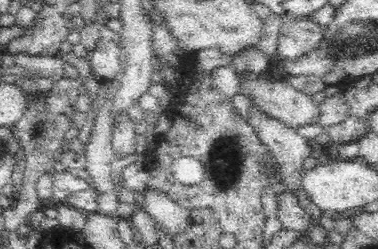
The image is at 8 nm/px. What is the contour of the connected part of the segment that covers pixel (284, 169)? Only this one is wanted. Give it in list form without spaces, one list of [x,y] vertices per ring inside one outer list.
[[[251,100],[251,108],[249,109],[248,114],[250,115],[249,125],[255,129],[260,141],[267,146],[268,151],[273,154],[274,161],[278,163],[281,183],[286,189],[297,196],[303,210],[311,216],[311,220],[313,220],[315,224],[320,224],[321,213],[323,213],[323,211],[319,207],[315,206],[315,203],[309,199],[309,196],[302,191],[302,183],[300,183],[301,176],[305,171],[303,168],[303,161],[305,161],[307,157],[313,155],[314,145],[312,142],[307,141],[305,137],[301,137],[301,135],[291,127],[282,123],[281,120],[273,119],[265,112],[261,112],[261,110],[253,104],[253,100]]]

